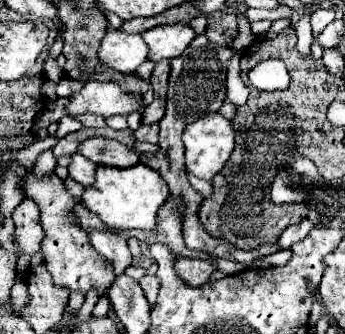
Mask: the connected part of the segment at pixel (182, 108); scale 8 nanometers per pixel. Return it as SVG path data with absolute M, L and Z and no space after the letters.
M197 35L191 41L189 49L185 49L185 53L181 53L181 57L175 57L171 61L173 69L171 69L171 77L169 77L167 109L165 109L165 117L159 121L159 141L157 141L159 151L143 153L141 161L143 161L143 165L149 165L151 169L161 173L161 177L169 185L169 197L183 197L181 199L181 201L185 201L183 241L189 249L211 251L217 257L225 257L225 259L231 259L231 261L237 261L243 265L251 265L257 257L277 253L279 243L269 243L269 245L257 247L257 251L243 251L243 249L233 247L229 241L221 241L205 231L205 227L201 225L201 221L197 217L203 197L189 185L187 171L185 171L185 157L183 157L183 141L181 141L181 135L185 131L185 125L189 125L189 121L197 121L197 117L201 117L205 113L217 113L221 109L221 105L225 101L225 75L227 75L227 63L229 63L231 55L233 55L233 49L213 45L205 39L205 35Z

